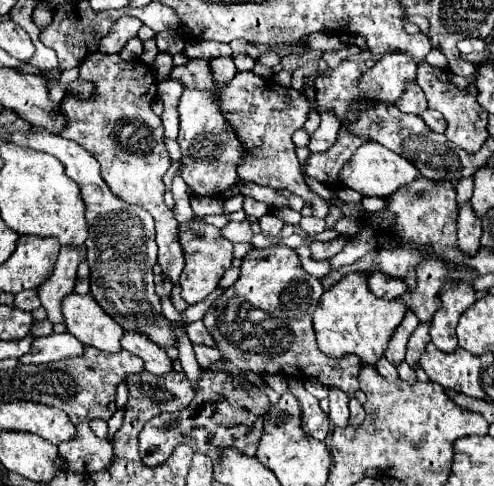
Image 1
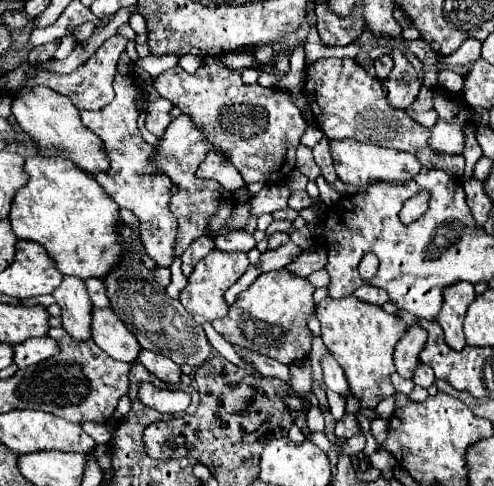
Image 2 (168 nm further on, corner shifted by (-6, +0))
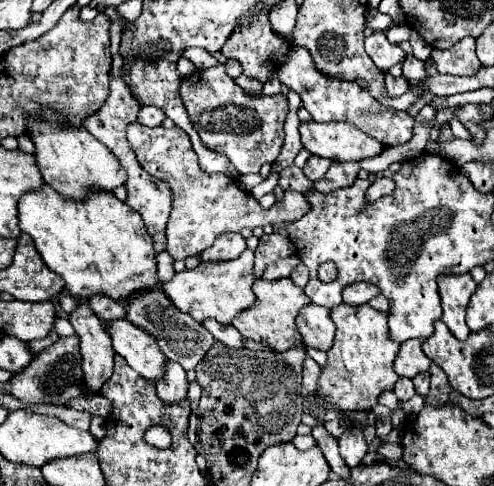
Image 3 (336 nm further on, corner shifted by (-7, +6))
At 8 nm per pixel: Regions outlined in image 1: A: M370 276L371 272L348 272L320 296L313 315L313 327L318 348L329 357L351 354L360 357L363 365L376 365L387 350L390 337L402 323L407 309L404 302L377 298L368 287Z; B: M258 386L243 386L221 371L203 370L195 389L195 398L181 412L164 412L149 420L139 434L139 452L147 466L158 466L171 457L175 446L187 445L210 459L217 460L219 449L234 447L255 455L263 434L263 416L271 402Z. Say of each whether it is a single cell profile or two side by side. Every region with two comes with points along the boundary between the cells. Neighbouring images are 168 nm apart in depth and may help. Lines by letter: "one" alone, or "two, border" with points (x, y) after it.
A: one
B: one

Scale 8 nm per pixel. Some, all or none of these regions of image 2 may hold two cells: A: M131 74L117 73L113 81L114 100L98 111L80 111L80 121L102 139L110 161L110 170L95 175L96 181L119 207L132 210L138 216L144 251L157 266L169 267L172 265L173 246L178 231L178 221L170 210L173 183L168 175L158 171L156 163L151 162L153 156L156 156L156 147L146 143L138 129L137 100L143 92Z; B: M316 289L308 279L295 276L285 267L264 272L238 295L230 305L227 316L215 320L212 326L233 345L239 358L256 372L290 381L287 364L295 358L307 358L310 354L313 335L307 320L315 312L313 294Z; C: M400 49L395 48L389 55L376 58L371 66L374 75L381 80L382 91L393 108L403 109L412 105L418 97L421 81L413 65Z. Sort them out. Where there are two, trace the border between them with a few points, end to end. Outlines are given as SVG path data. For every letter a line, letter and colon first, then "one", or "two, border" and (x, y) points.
A: one
B: two, border (233, 345), (238, 344), (253, 349), (267, 356), (274, 357), (286, 365)
C: two, border (389, 54), (393, 65), (389, 74), (381, 81)

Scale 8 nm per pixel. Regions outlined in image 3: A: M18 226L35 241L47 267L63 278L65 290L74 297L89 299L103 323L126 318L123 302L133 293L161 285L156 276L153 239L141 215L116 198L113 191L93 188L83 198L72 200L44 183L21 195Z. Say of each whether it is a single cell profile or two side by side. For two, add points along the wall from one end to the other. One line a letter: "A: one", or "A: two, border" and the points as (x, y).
A: two, border (87, 298), (93, 293), (105, 293), (122, 302)

